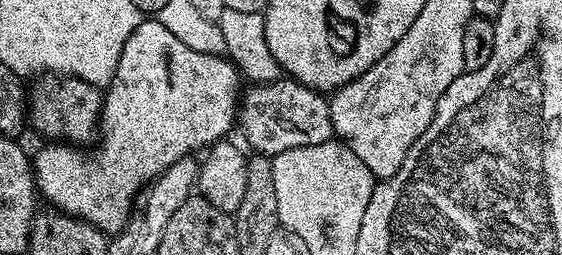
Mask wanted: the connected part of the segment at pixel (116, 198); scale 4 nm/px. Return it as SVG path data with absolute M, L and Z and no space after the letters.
M156 17L140 22L138 29L130 33L118 61L118 69L102 95L98 140L100 152L96 159L83 155L79 146L64 141L52 141L34 155L35 186L39 194L49 199L55 210L65 215L75 215L93 223L99 231L119 233L125 230L133 214L132 198L140 187L147 188L168 166L179 158L191 156L199 147L207 148L228 135L238 115L238 91L236 86L242 76L235 63L223 54L199 52L179 40Z

